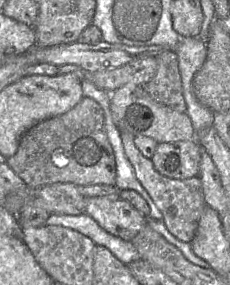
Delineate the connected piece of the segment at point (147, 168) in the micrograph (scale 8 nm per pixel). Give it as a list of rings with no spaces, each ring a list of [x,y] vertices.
[[[119,131],[126,157],[133,167],[135,176],[161,211],[168,231],[180,241],[190,243],[195,236],[201,214],[207,206],[200,178],[197,176],[178,180],[161,175],[154,168],[151,159],[144,157],[136,148],[134,135],[127,131]]]

